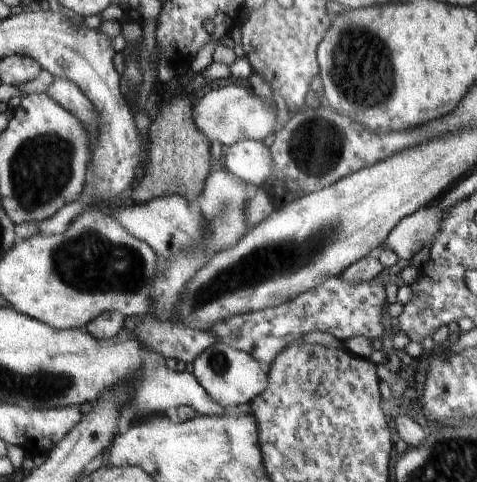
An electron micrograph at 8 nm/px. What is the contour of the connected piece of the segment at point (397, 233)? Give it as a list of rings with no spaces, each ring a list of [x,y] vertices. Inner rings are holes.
[[[432,205],[413,212],[411,216],[405,216],[392,229],[383,246],[393,249],[399,259],[410,262],[423,247],[431,249],[440,234],[440,226],[447,213],[447,208],[439,209],[437,205]]]

